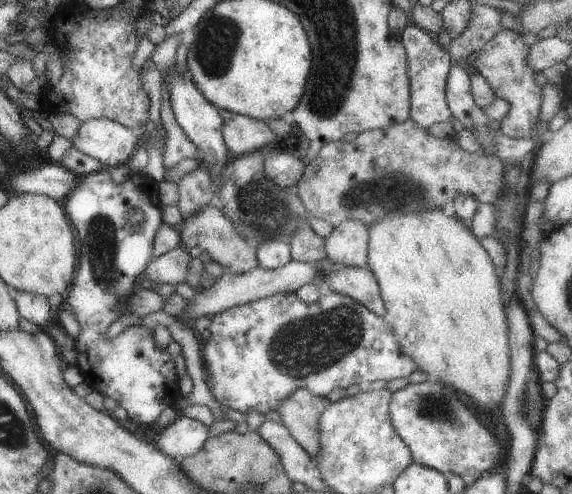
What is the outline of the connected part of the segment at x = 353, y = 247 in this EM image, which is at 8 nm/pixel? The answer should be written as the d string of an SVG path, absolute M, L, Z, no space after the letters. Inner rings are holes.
M345 220L324 239L327 259L345 267L365 267L368 258L368 225Z

